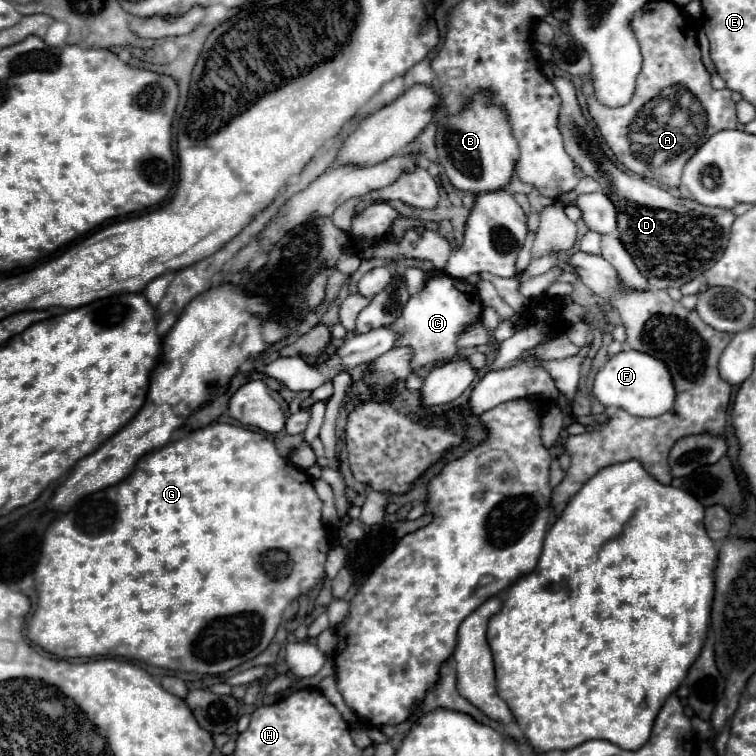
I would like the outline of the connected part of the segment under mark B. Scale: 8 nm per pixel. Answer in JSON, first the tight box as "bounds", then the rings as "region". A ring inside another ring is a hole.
{"bounds":[437,93,519,195],"region":[[[479,93],[471,105],[459,115],[447,115],[437,125],[437,153],[449,181],[473,195],[505,189],[515,173],[519,147],[511,135],[511,127],[503,109],[491,105],[489,93]]]}

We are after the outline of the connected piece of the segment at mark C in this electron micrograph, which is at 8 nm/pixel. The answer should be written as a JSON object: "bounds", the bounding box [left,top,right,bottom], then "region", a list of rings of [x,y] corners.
{"bounds":[389,273,483,369],"region":[[[441,273],[427,279],[425,289],[407,301],[399,321],[395,321],[395,325],[389,325],[389,329],[401,333],[395,345],[411,345],[415,349],[411,367],[419,369],[425,365],[433,365],[437,361],[453,359],[457,353],[457,345],[455,345],[457,335],[467,325],[479,321],[481,311],[483,305],[475,285],[469,285],[467,281],[459,281]]]}

